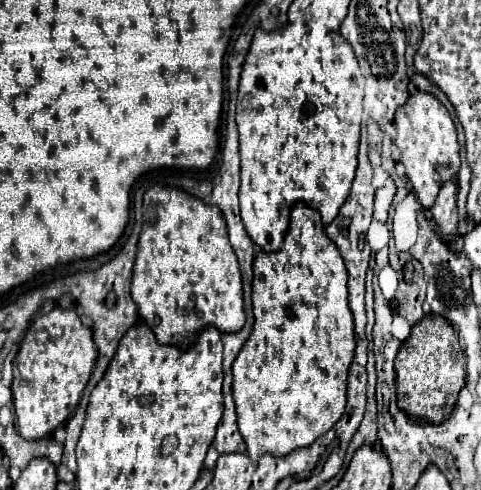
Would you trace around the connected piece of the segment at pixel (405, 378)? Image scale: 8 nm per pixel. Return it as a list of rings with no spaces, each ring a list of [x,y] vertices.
[[[435,313],[425,315],[413,325],[409,339],[401,345],[395,359],[397,405],[409,417],[429,423],[443,423],[457,405],[457,395],[465,385],[465,355],[451,323]]]

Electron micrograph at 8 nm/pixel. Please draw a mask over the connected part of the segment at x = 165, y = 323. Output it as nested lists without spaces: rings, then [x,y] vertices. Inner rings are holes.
[[[155,185],[143,197],[143,219],[145,221],[133,267],[131,297],[141,319],[149,325],[149,329],[153,329],[157,341],[187,349],[187,345],[197,341],[197,333],[209,325],[221,333],[241,331],[245,325],[241,273],[233,247],[227,239],[227,225],[221,217],[221,211],[215,205],[205,205],[199,197],[193,197],[183,189]]]

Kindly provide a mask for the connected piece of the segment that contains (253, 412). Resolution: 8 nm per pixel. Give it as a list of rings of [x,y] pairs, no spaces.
[[[295,205],[285,247],[277,253],[261,251],[255,257],[253,273],[255,325],[233,363],[237,423],[251,459],[265,453],[283,457],[295,449],[313,445],[345,413],[347,373],[355,357],[355,325],[347,303],[347,269],[339,249],[325,235],[321,215],[307,205]]]

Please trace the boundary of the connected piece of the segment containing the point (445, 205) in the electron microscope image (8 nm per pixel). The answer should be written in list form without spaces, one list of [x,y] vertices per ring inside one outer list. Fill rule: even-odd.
[[[453,181],[445,183],[437,195],[435,205],[431,207],[433,221],[441,229],[443,235],[455,235],[457,223],[459,223],[459,213],[457,213],[457,187]]]

